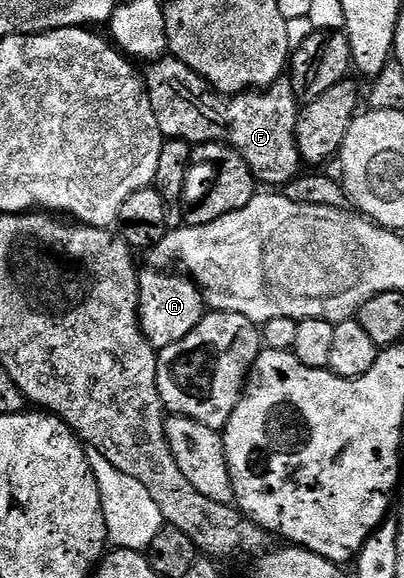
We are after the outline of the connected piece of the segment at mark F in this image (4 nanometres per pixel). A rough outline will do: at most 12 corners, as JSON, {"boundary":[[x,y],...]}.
{"boundary":[[166,55],[145,75],[168,140],[228,144],[256,181],[301,172],[290,79],[232,98]]}

